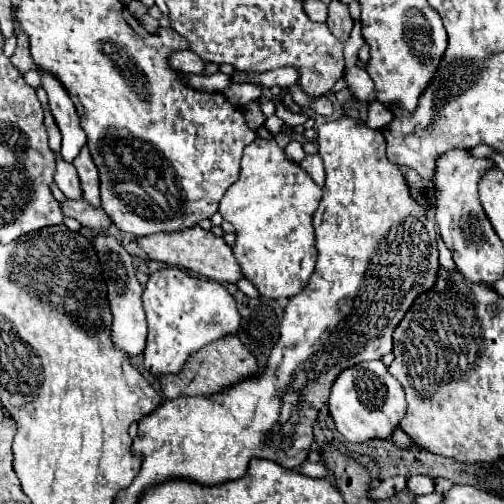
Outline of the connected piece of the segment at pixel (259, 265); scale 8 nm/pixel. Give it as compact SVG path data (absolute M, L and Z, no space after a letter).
M256 138L244 148L240 178L234 182L224 198L220 200L218 212L236 228L236 244L232 246L234 256L244 272L244 276L258 288L262 298L290 298L298 294L310 280L318 252L314 252L314 226L312 216L322 200L322 188L318 188L312 178L296 164L290 162L284 150L274 140Z

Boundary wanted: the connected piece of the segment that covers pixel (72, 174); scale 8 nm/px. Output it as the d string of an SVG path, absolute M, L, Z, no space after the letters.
M58 160L56 174L54 174L54 182L66 194L66 198L70 198L70 200L80 200L82 198L80 180L78 180L76 168L72 164L68 164L64 160Z

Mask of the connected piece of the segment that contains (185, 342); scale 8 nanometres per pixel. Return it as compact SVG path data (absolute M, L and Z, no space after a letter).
M180 268L154 272L144 288L142 300L148 318L144 368L154 376L180 374L194 352L224 336L238 334L240 328L240 314L232 294L220 282L190 276Z

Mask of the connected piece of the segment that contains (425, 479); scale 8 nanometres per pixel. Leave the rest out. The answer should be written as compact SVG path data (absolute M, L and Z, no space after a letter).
M410 476L408 488L414 494L432 494L434 492L434 478L430 478L430 476Z

